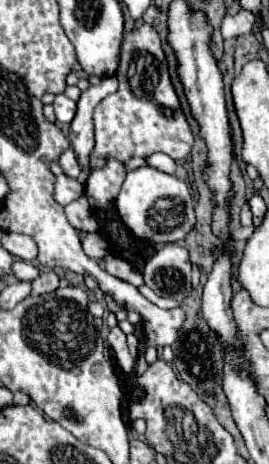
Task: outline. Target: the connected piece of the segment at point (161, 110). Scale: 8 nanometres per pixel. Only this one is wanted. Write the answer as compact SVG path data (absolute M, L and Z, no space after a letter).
M141 24L123 38L117 80L119 90L103 98L93 112L95 148L91 152L89 166L81 168L81 174L77 176L77 182L83 186L87 184L91 170L103 168L111 158L127 162L133 156L147 158L153 152L163 152L173 160L185 160L195 142L191 126L181 110L179 96L169 78L161 38L151 24Z

